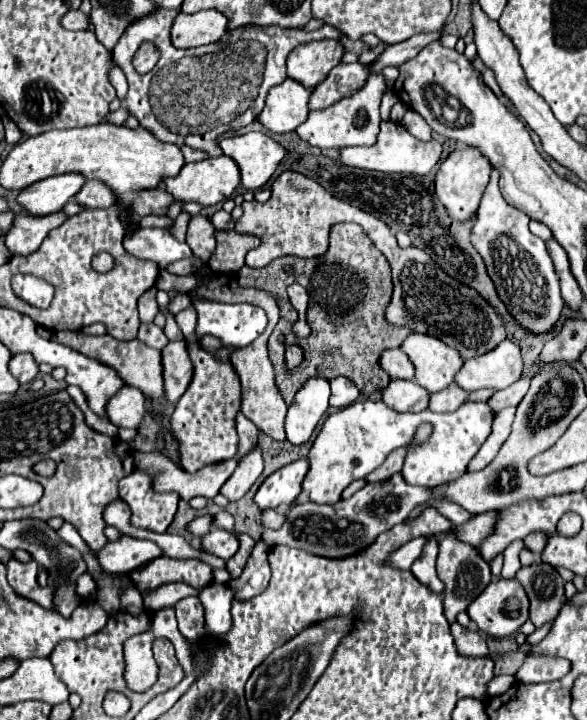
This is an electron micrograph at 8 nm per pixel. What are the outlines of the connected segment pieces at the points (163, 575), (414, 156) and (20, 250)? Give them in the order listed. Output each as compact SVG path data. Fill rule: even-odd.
M161 556L143 568L137 568L129 574L141 590L157 588L159 584L169 582L189 582L191 586L203 590L213 582L213 570L209 564L191 558L170 558Z
M381 122L381 132L377 136L377 142L369 148L361 148L361 146L351 146L351 148L343 148L341 150L341 164L349 164L349 166L357 166L357 168L365 168L365 170L377 170L377 172L401 172L401 174L429 174L429 170L439 162L441 156L441 144L437 140L417 140L415 136L411 136L399 122Z
M63 210L49 216L27 216L23 212L15 214L15 222L5 234L5 246L11 254L31 254L41 246L49 230L57 228L67 218L69 216Z

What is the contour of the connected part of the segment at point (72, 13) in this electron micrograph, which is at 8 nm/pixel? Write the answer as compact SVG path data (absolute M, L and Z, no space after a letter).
M69 10L69 12L63 16L61 24L63 24L67 30L87 30L87 28L89 28L89 16L83 14L83 12L79 12L79 10Z

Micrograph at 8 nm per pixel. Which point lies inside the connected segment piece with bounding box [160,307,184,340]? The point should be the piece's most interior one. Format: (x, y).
(171, 329)

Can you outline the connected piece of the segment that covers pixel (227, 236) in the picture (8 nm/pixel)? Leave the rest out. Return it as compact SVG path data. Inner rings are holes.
M235 230L217 232L215 238L217 238L217 250L207 260L207 266L213 272L221 274L237 274L239 268L245 266L245 254L261 244L257 236L245 236Z

